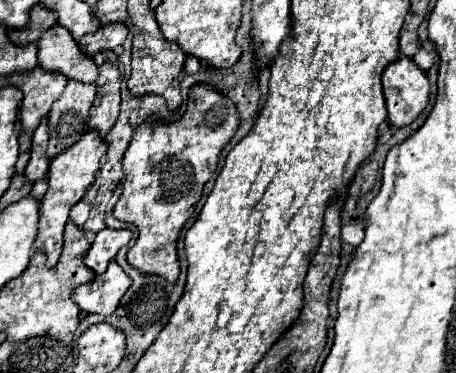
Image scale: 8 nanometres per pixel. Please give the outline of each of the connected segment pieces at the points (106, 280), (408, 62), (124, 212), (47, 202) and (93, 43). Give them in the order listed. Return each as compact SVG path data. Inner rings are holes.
M111 260L109 268L101 276L95 276L95 280L73 290L73 300L83 312L111 316L129 286L131 278L121 270L115 260Z
M399 58L383 72L383 92L391 126L405 128L427 108L431 86L411 58Z
M197 84L191 88L187 110L179 120L169 122L169 124L145 120L145 124L141 124L141 128L137 128L137 132L133 134L133 140L125 152L125 158L123 158L125 188L113 210L117 220L131 222L139 230L135 246L127 252L127 262L131 266L135 266L137 270L141 270L145 274L157 274L169 282L177 282L177 278L179 278L179 260L177 260L179 232L185 226L187 218L193 216L195 206L201 198L203 186L215 174L219 154L221 154L223 146L233 138L237 126L239 126L239 116L237 116L235 104L227 96L221 96L215 88L209 88L209 84Z
M89 130L85 132L85 136L81 136L81 140L77 144L73 144L73 148L67 148L65 152L57 154L51 160L51 168L49 168L49 190L41 200L41 216L39 216L39 234L35 240L35 248L43 250L47 254L47 266L55 266L61 254L61 246L63 246L63 230L65 224L69 220L69 212L71 206L77 204L83 194L87 192L87 188L93 184L95 172L99 170L99 158L107 152L107 144L105 138L95 132Z
M123 22L105 24L105 26L99 26L97 32L83 36L79 40L79 48L87 56L95 56L101 50L113 50L113 48L121 46L125 42L125 38L127 38L127 26Z

